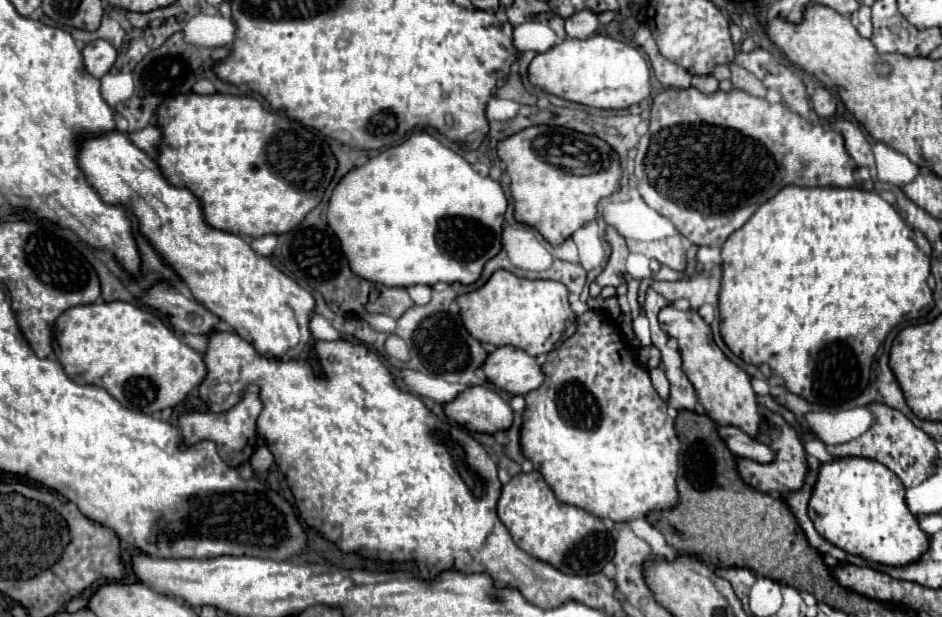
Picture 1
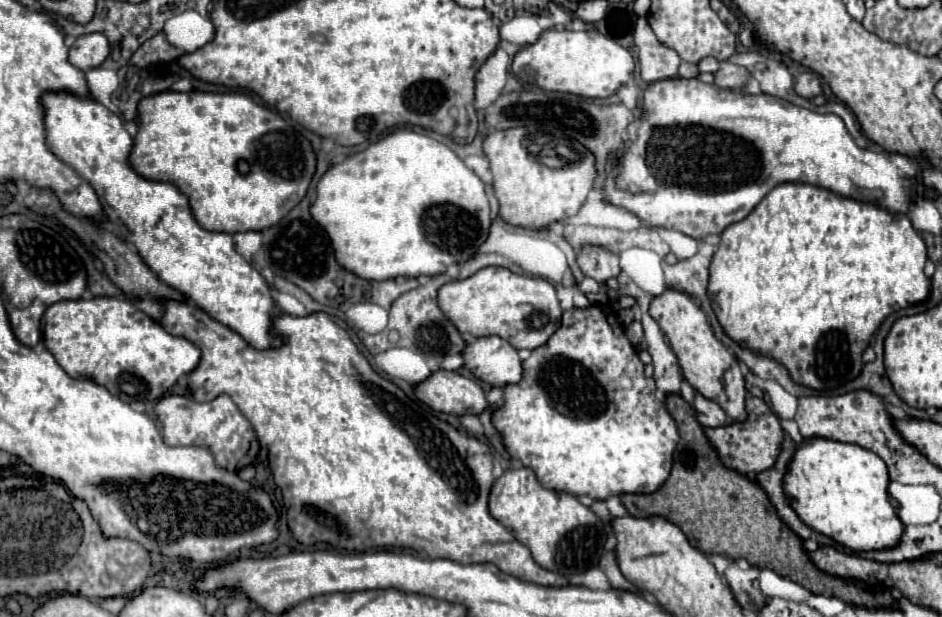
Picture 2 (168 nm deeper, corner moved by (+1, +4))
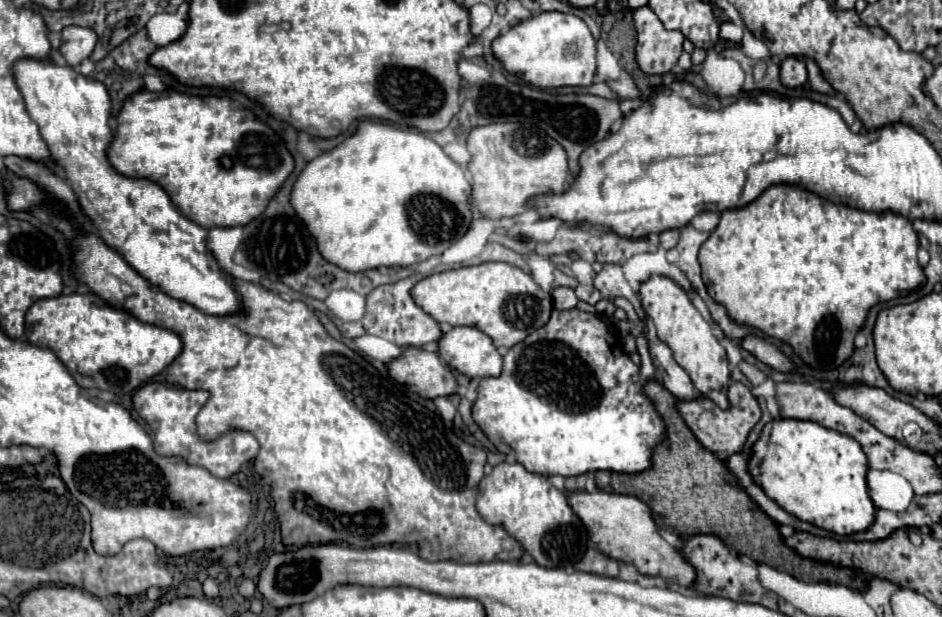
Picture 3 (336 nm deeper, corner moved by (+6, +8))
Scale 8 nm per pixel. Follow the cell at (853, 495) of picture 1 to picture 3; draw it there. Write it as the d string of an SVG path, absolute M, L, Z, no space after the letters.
M773 419L765 423L749 457L753 481L787 513L821 529L851 535L865 531L875 517L875 505L867 493L867 457L861 445L815 421Z

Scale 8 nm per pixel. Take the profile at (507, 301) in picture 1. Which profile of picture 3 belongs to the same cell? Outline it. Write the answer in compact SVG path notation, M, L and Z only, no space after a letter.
M481 263L429 275L413 285L413 301L435 321L477 327L491 337L493 345L507 349L543 327L553 311L551 293L543 291L531 275L509 263Z

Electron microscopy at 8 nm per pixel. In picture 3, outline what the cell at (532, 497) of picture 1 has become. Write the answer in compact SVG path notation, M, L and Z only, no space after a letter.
M499 463L479 483L477 511L491 523L501 525L537 565L569 567L581 561L587 549L587 533L579 517L567 503L563 491L555 489L547 477L529 473L521 463Z

